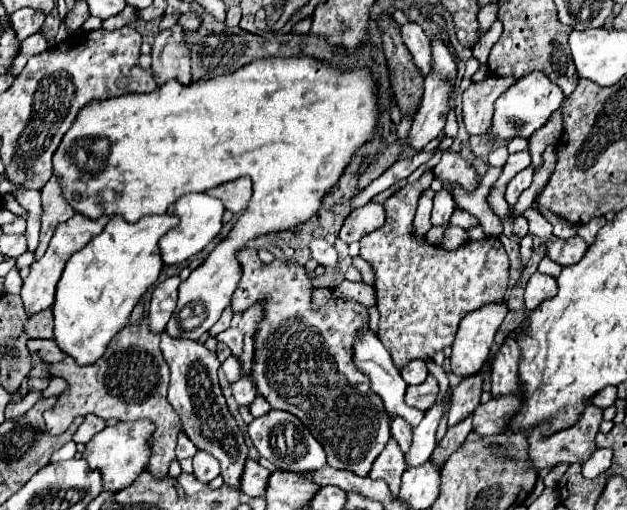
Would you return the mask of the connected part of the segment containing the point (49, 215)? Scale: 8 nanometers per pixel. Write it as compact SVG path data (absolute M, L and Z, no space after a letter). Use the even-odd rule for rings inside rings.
M53 175L45 183L41 195L43 195L43 217L41 217L41 243L39 243L37 251L35 251L37 259L47 251L47 245L49 245L57 225L67 221L67 219L71 219L75 215L73 207L63 199L57 175Z

